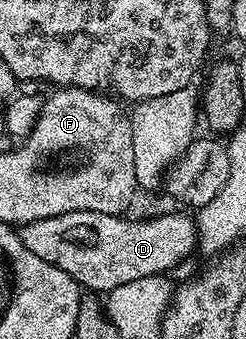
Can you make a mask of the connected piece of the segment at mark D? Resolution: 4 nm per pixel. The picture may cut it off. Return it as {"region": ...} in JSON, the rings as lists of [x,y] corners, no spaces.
{"region":[[[67,212],[65,215],[50,216],[49,219],[22,225],[17,232],[29,251],[65,271],[78,285],[93,293],[108,293],[125,283],[158,278],[166,269],[181,264],[195,249],[197,225],[183,213],[163,213],[148,221],[133,221],[129,218],[112,213]]]}

